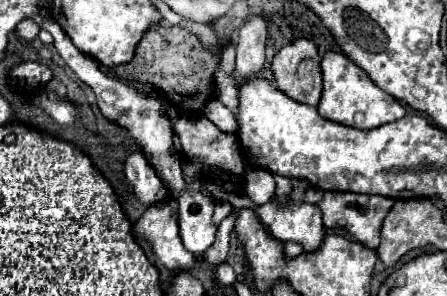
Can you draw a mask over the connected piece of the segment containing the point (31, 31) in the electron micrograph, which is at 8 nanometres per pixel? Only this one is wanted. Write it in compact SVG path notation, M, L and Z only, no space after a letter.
M26 18L26 20L22 20L20 24L18 24L18 28L16 28L16 32L26 40L26 42L32 42L36 36L38 36L38 32L40 32L40 26L36 24L36 22L32 22L30 18Z

